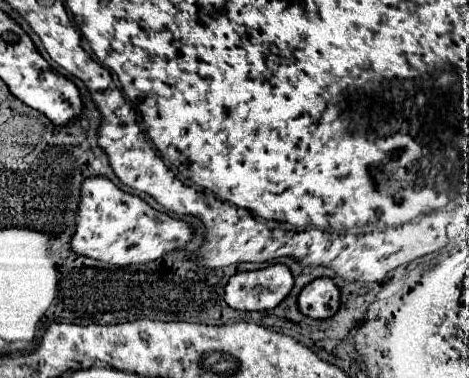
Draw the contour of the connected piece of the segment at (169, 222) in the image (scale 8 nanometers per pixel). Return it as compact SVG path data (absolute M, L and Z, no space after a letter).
M91 177L81 185L77 231L71 241L71 249L77 255L87 255L113 265L151 263L175 249L183 249L191 237L193 227L187 221L173 219L167 213L153 209L141 197L121 191L105 177Z

